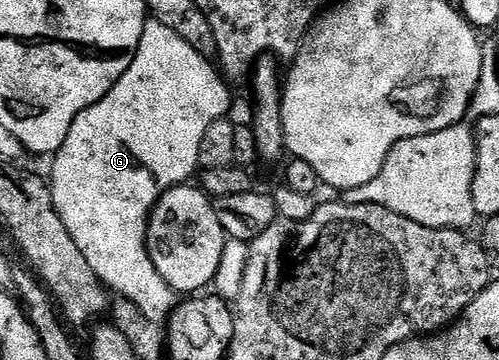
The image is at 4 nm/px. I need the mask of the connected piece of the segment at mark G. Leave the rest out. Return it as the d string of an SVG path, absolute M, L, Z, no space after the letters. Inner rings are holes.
M149 20L144 24L142 40L138 44L138 52L134 56L130 68L126 68L126 72L120 77L118 84L114 84L114 88L110 88L110 92L106 96L102 96L102 100L98 100L98 104L86 108L86 112L82 112L76 117L74 124L70 124L70 132L66 132L66 140L62 144L62 148L51 159L50 185L54 196L54 208L58 208L58 216L62 216L62 224L66 224L70 236L74 236L74 244L78 244L78 248L82 248L82 256L86 256L90 268L94 268L94 272L101 282L113 295L130 300L143 315L150 316L150 320L155 322L163 323L168 315L176 309L178 294L166 284L166 280L162 280L162 276L158 276L158 268L154 268L148 255L148 218L152 215L156 201L165 192L172 189L173 186L185 185L191 179L188 177L192 173L194 173L193 175L197 173L200 165L198 148L202 148L202 136L206 136L206 128L210 128L210 124L214 124L214 120L229 117L228 109L232 106L232 94L228 89L230 89L229 83L225 81L219 69L209 59L198 56L198 52L194 52L194 48L190 48L190 44L186 44L186 40L182 40L182 36L178 36L178 32L170 32L170 28L166 28L166 24Z

